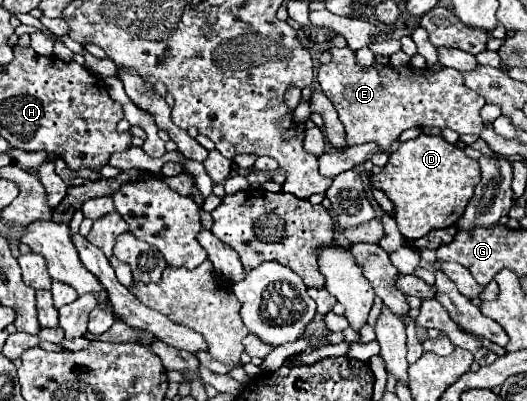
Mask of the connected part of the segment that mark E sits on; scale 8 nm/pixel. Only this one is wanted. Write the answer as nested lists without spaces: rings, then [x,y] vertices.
[[[330,47],[328,51],[332,53],[332,59],[330,63],[320,65],[318,85],[336,107],[338,117],[346,129],[348,145],[374,141],[380,145],[380,149],[384,149],[410,127],[448,127],[460,135],[480,135],[480,109],[486,101],[482,95],[466,89],[460,71],[414,69],[412,65],[384,65],[382,69],[362,67],[356,63],[354,51],[348,47]]]

